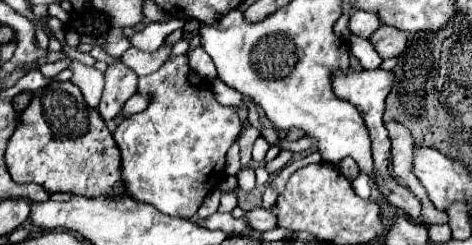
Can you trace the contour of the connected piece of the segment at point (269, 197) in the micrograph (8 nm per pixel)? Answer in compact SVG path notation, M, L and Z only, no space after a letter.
M313 152L301 159L289 163L282 171L274 176L273 180L266 187L262 198L262 207L269 210L275 206L278 197L283 193L290 176L295 171L304 166L321 161L322 157L320 153Z

